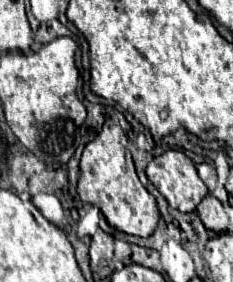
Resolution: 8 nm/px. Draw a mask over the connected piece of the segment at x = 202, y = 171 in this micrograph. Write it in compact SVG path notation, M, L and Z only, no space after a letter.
M200 163L200 165L196 165L196 169L198 169L200 179L206 183L206 187L210 191L214 191L216 189L216 171L214 171L214 167L208 165L208 163Z

